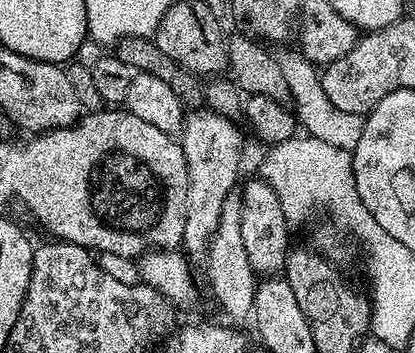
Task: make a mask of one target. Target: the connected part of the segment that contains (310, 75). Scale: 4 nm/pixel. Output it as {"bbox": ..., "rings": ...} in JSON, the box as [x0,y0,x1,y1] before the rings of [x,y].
{"bbox":[272,44,363,151],"rings":[[[281,44],[272,49],[272,54],[288,83],[293,112],[298,125],[302,129],[304,127],[306,129],[304,131],[310,137],[322,140],[325,144],[332,144],[333,147],[339,147],[342,150],[354,151],[363,131],[362,115],[344,112],[341,108],[336,108],[325,93],[318,67],[308,61],[301,50],[289,49],[291,48],[288,45]]]}

